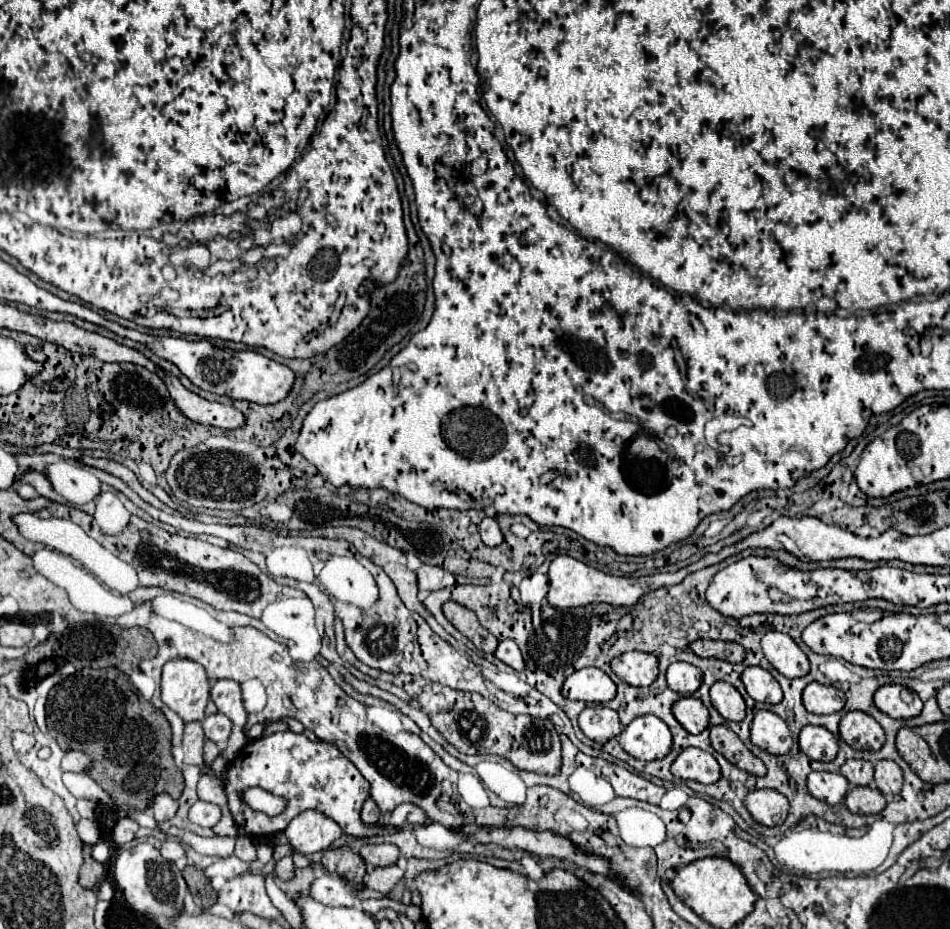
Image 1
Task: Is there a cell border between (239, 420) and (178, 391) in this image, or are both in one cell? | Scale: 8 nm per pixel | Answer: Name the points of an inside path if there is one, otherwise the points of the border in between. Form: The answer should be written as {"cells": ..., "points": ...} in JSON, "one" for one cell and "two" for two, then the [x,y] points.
{"cells":"one","points":[[220,413]]}

